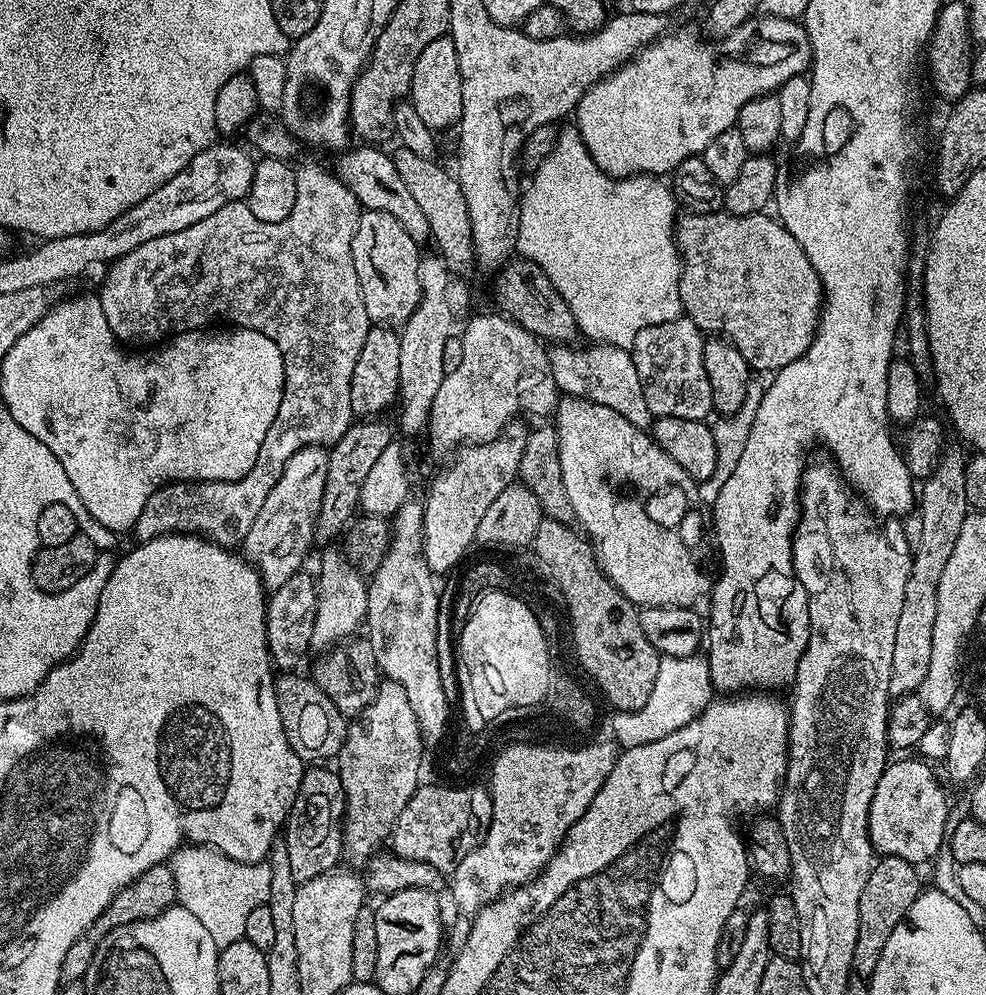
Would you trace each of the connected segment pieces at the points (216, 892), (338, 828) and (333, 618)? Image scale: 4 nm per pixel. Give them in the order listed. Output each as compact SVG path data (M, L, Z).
M181 846L172 853L170 867L179 907L190 910L206 926L217 949L243 940L250 910L267 904L270 898L270 866L266 862L243 864L223 856L215 848Z
M312 766L300 778L300 786L295 789L292 808L288 812L282 838L286 842L286 854L290 854L290 874L297 882L313 880L333 871L342 852L342 821L345 814L344 787L339 771L326 766Z
M328 546L320 556L320 576L318 572L318 583L316 585L316 617L314 618L314 630L312 631L312 648L316 650L327 650L349 638L355 637L356 632L361 631L362 625L368 619L368 586L369 581L365 573L358 568L353 568L339 547Z

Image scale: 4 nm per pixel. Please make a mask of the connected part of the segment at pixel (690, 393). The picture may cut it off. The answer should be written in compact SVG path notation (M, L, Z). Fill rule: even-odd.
M681 314L677 320L638 330L630 351L642 382L642 394L646 394L646 406L653 417L707 421L708 415L713 415L710 378L706 378L704 361L705 339L705 333L687 314Z

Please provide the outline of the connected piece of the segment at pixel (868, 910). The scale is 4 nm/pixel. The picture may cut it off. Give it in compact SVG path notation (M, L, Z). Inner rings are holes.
M880 856L873 863L870 878L866 878L866 890L862 890L862 902L858 902L858 942L854 942L854 962L852 971L857 975L870 978L882 958L882 946L894 934L894 926L908 915L914 898L922 891L917 865L902 858Z

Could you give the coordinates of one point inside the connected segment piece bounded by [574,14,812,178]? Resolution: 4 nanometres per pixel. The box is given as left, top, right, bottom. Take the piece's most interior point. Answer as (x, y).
(667, 103)

